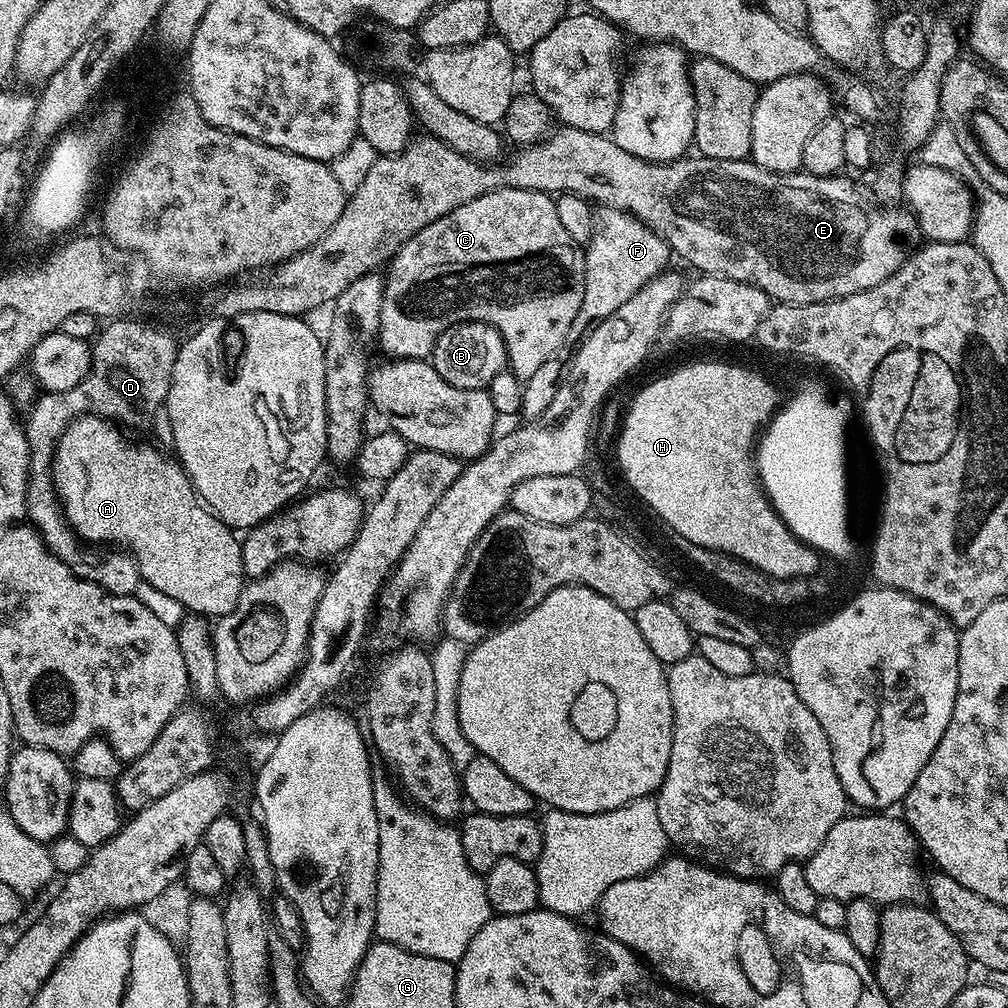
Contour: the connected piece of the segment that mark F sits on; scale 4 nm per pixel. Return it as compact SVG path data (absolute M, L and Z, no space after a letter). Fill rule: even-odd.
M604 208L596 217L596 232L583 249L583 254L586 290L582 296L582 310L578 310L574 326L570 326L568 344L572 346L583 344L593 328L614 314L618 306L626 306L626 302L646 286L646 282L665 271L669 267L670 249L659 233L650 225L643 224L637 216L617 208Z

